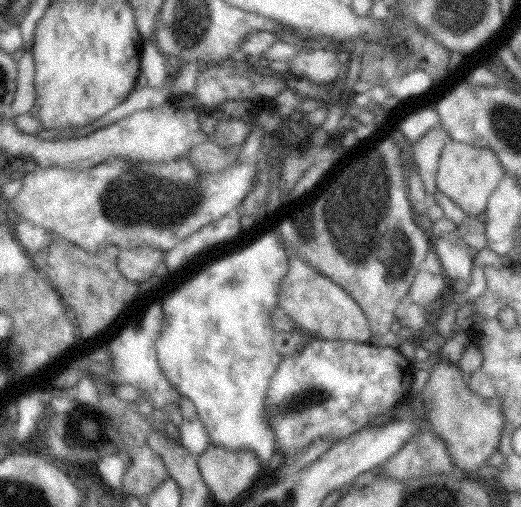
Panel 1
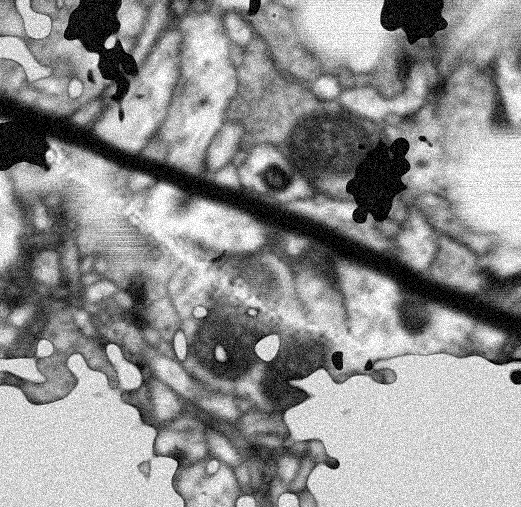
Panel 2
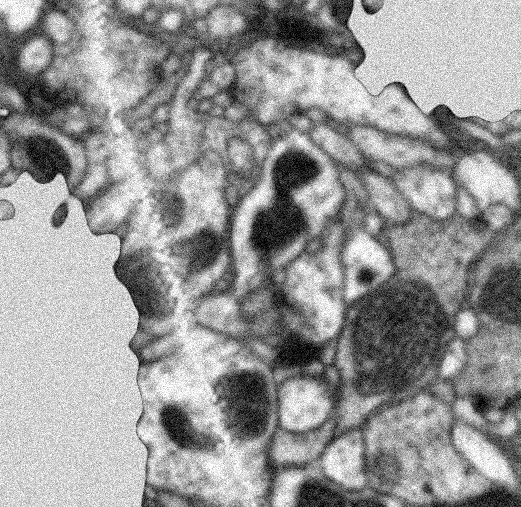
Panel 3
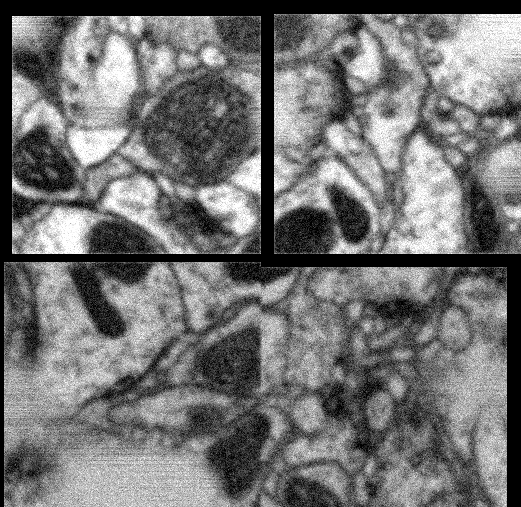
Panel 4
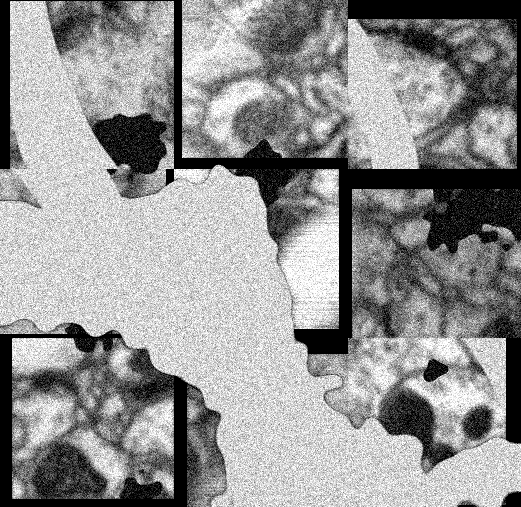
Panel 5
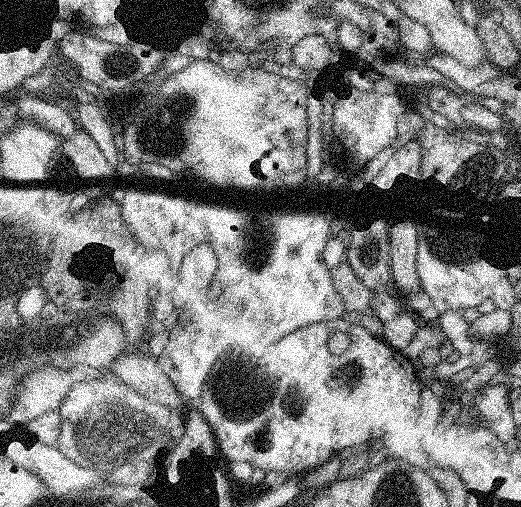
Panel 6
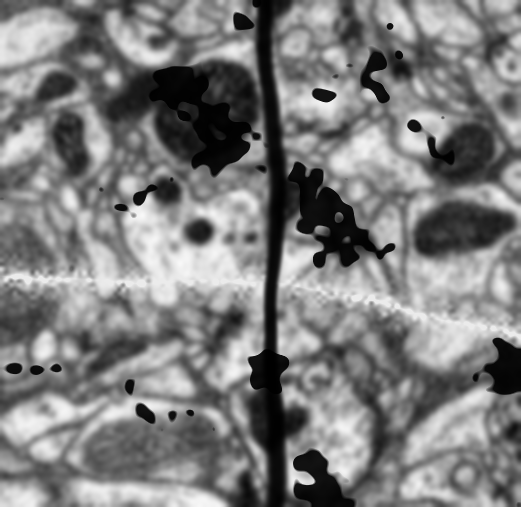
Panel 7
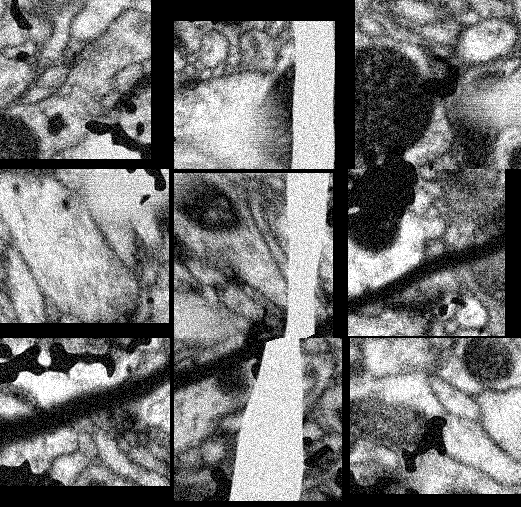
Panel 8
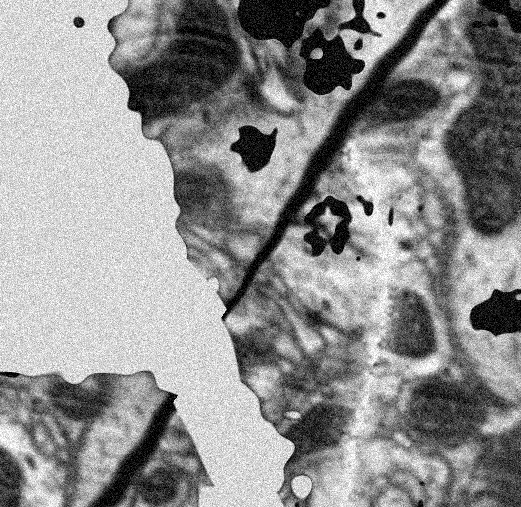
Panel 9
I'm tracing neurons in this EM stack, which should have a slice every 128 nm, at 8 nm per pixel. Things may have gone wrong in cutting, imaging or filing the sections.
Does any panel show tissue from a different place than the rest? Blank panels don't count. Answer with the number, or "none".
9

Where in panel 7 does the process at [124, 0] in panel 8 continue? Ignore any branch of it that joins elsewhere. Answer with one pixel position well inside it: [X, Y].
[390, 15]

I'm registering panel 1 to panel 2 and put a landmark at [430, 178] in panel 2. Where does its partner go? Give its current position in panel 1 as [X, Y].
[134, 422]

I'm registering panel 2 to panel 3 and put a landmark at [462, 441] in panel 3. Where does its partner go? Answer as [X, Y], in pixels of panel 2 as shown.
[439, 75]

